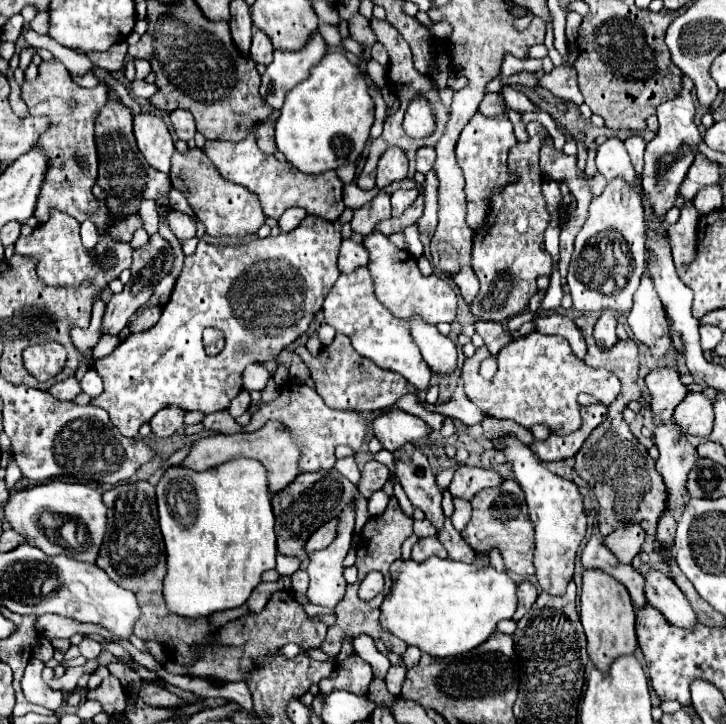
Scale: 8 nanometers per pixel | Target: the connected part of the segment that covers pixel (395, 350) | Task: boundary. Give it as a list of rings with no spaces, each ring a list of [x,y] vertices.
[[[358,268],[352,274],[340,274],[324,300],[322,312],[326,324],[330,324],[336,332],[346,334],[358,354],[374,360],[380,368],[400,372],[412,386],[416,386],[416,390],[428,388],[432,372],[428,364],[424,364],[424,358],[420,356],[420,350],[412,340],[408,322],[396,318],[378,302],[368,268]]]

